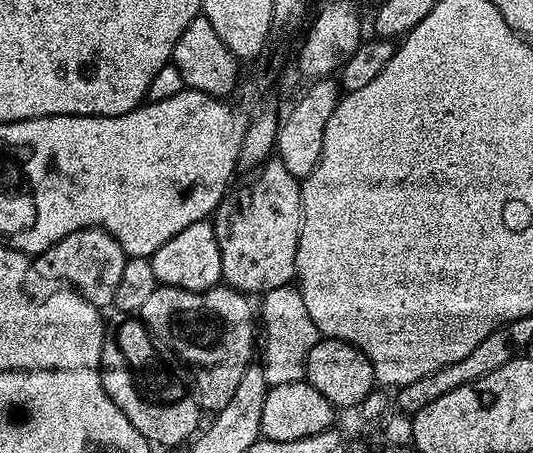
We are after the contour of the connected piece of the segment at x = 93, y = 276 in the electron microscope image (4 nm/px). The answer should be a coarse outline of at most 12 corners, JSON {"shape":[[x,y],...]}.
{"shape":[[83,228],[38,254],[34,274],[63,281],[100,309],[113,305],[128,258]]}

